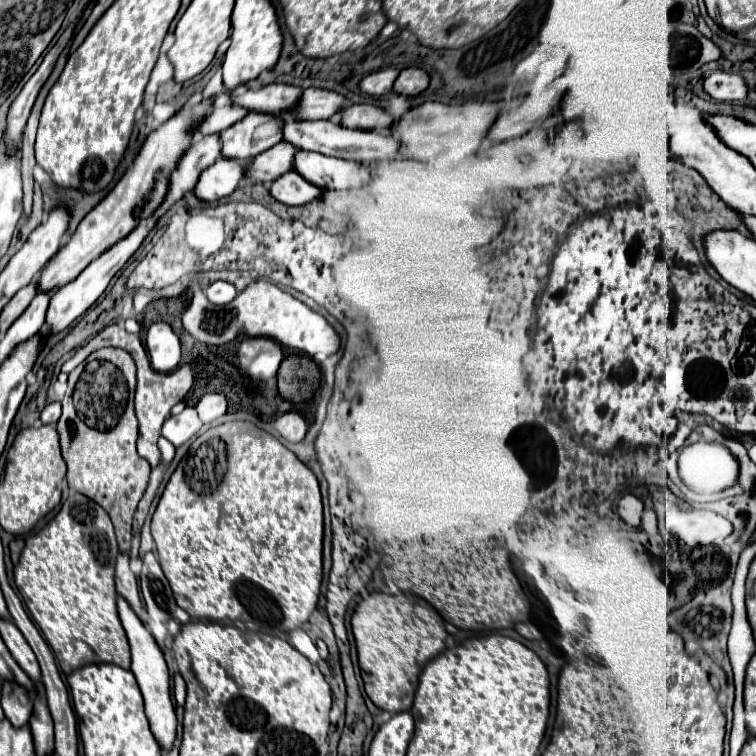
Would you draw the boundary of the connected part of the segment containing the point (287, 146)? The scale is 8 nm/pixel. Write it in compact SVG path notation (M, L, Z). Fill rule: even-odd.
M277 143L271 149L259 153L255 159L251 159L245 167L245 177L249 181L257 183L273 183L283 173L291 171L291 159L297 149L291 147L291 143Z

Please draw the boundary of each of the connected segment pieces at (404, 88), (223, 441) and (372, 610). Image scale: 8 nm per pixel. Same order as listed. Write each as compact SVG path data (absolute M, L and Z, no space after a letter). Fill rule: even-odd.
M409 67L399 73L399 77L393 83L393 91L399 95L417 95L425 91L429 85L429 75L423 69Z
M223 423L191 443L159 499L151 535L177 605L195 619L243 621L249 629L277 635L303 627L317 605L323 573L319 483L281 441L253 423Z
M371 593L355 607L351 629L367 697L389 713L409 711L423 665L445 649L447 631L439 613L419 597Z

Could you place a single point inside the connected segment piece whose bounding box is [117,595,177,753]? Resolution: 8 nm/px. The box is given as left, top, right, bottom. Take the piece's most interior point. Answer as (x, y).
(147, 662)

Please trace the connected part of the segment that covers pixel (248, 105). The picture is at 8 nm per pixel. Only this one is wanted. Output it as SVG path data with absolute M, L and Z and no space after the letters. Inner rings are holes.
M271 83L271 85L263 85L261 89L249 89L241 97L231 97L231 103L251 111L277 113L277 111L285 111L287 107L293 107L299 95L301 95L299 87L285 83Z

